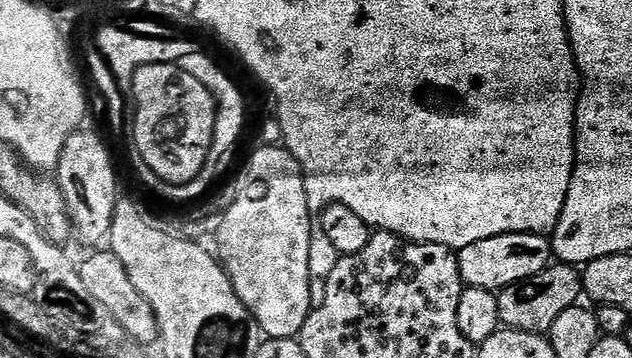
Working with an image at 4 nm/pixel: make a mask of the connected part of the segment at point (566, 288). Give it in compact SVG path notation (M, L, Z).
M553 262L539 274L502 288L497 293L502 325L513 328L516 332L548 334L551 326L555 326L555 318L559 318L563 310L578 307L580 300L577 299L582 299L583 296L581 277L582 273L574 265Z

